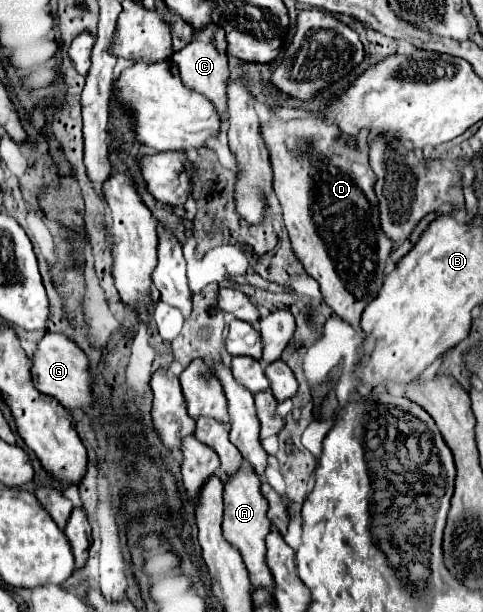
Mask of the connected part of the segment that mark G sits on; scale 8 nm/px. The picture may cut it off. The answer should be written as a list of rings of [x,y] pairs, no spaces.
[[[46,333],[42,337],[32,357],[32,379],[34,379],[34,387],[40,393],[56,397],[66,409],[74,409],[74,407],[86,409],[92,401],[88,357],[72,339],[68,339],[62,333]]]

